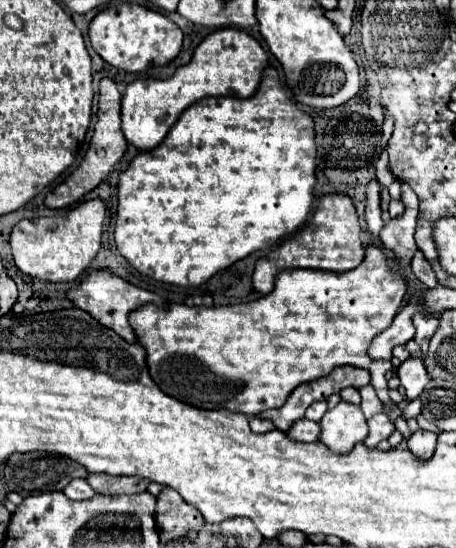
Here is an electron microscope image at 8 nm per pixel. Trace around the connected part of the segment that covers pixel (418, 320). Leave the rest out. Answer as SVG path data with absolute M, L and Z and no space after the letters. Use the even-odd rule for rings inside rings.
M417 312L417 314L413 316L413 324L415 324L415 328L417 328L415 342L421 346L421 352L425 354L431 336L433 336L435 330L439 328L439 320L437 320L435 316L427 316L427 314L423 314L423 312Z

